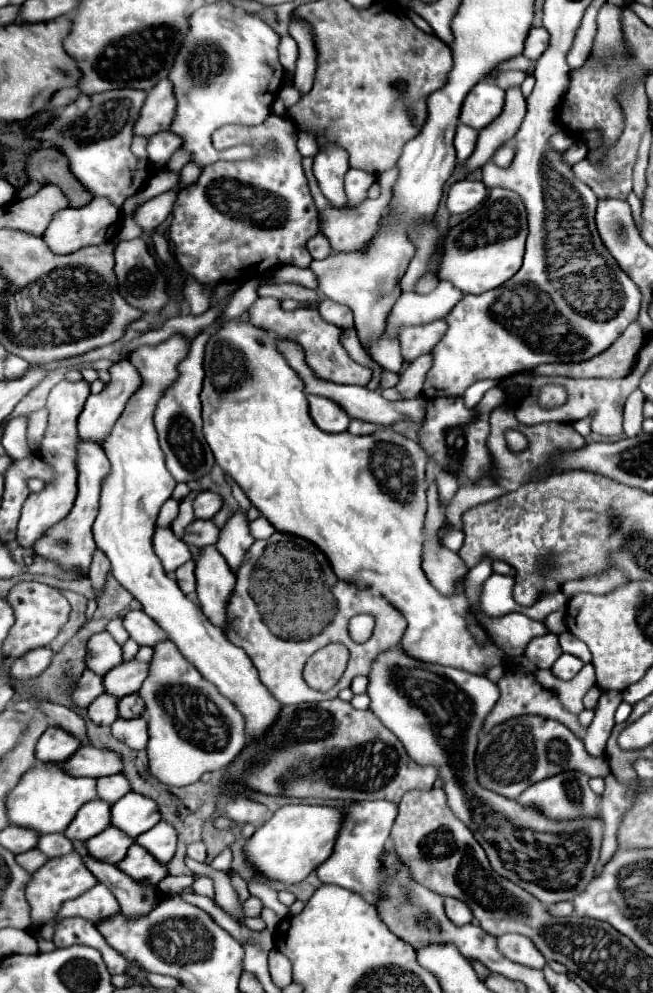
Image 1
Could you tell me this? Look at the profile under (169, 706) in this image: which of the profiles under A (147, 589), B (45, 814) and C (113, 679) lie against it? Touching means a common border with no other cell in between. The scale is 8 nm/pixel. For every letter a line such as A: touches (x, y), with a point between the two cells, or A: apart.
A: touches (214, 686)
B: apart
C: touches (148, 671)

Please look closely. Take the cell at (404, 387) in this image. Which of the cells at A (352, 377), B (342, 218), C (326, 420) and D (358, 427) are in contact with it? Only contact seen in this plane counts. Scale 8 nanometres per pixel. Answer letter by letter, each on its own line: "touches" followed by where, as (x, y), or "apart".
A: apart
B: apart
C: apart
D: apart

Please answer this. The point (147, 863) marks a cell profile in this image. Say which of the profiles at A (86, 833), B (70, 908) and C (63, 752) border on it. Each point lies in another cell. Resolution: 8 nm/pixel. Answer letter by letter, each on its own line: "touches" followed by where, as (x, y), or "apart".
A: apart
B: apart
C: apart

